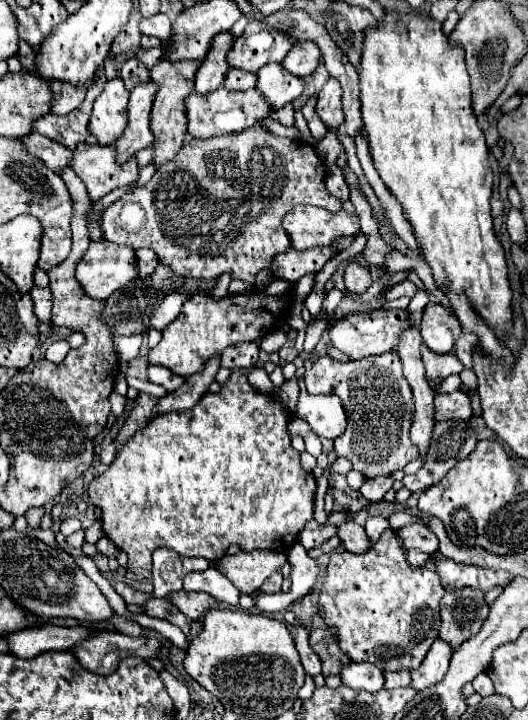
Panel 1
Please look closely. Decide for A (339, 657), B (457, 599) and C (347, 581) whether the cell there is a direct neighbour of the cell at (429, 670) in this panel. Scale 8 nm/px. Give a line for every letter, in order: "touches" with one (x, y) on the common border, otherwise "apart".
A: apart
B: touches (446, 641)
C: touches (425, 654)

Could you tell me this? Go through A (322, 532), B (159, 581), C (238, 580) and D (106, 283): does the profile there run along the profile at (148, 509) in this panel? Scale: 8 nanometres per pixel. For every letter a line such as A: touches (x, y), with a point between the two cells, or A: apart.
A: touches (303, 528)
B: touches (178, 554)
C: touches (264, 549)
D: apart

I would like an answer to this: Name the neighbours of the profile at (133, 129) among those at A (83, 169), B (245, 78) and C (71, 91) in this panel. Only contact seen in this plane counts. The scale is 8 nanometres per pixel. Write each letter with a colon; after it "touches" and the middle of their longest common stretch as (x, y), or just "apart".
A: touches (116, 156)
B: apart
C: apart

